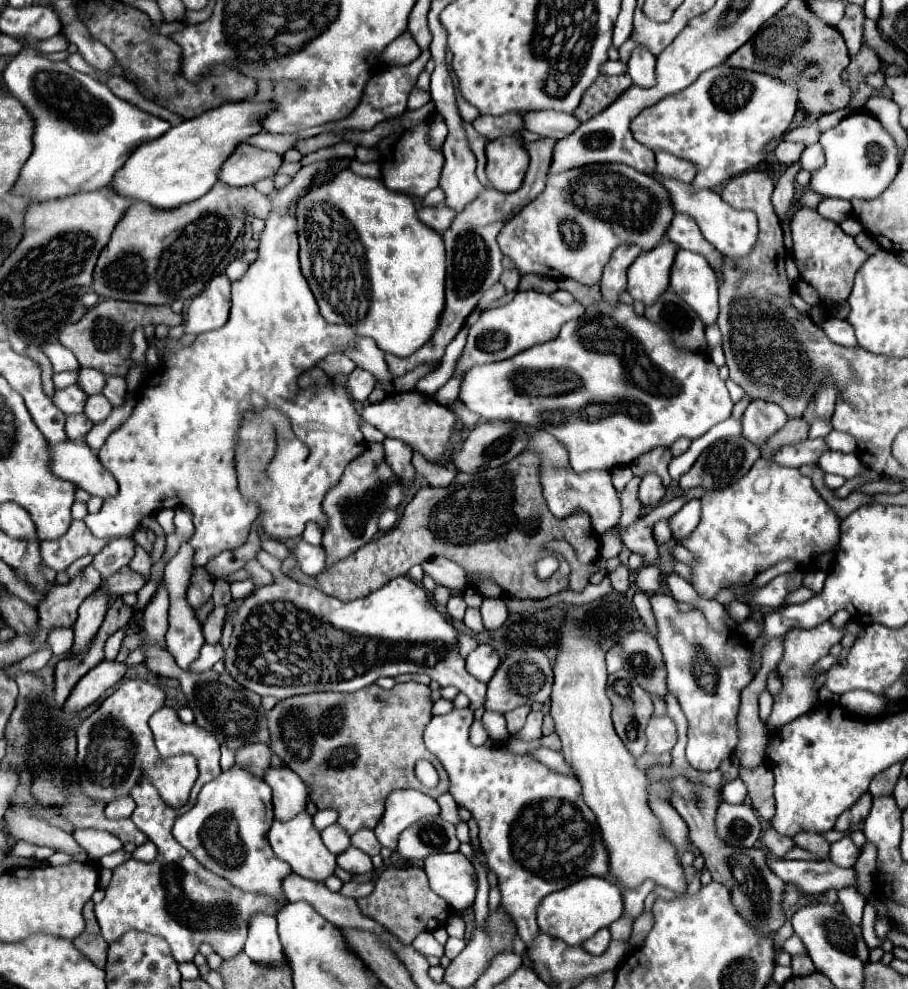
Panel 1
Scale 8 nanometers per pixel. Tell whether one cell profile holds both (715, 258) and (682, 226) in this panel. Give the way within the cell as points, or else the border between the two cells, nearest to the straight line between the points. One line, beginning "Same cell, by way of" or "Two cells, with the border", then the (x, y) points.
Same cell, by way of (703, 247), (695, 229)

